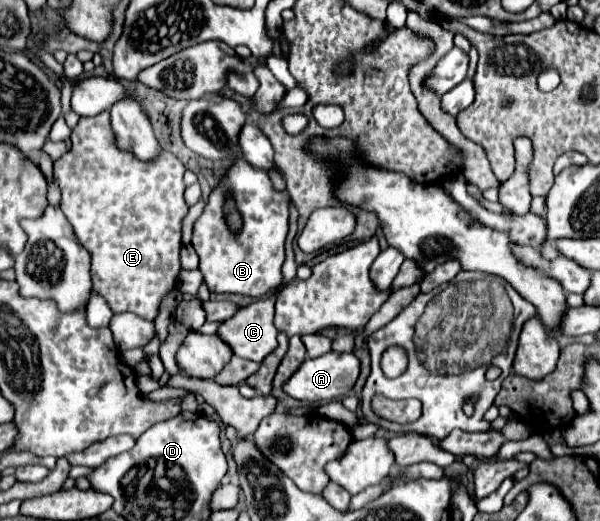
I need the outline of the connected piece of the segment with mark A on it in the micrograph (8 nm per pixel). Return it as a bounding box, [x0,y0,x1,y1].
[282,351,360,403]

